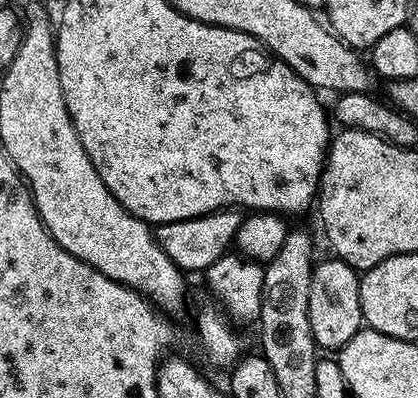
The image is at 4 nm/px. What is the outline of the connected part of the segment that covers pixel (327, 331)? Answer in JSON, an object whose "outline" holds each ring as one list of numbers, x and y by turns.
{"outline":[[331,259,319,260,314,265,312,291,308,295,308,315,312,323,314,343,319,350,337,351,363,328,360,291,358,290,359,274,346,261]]}

